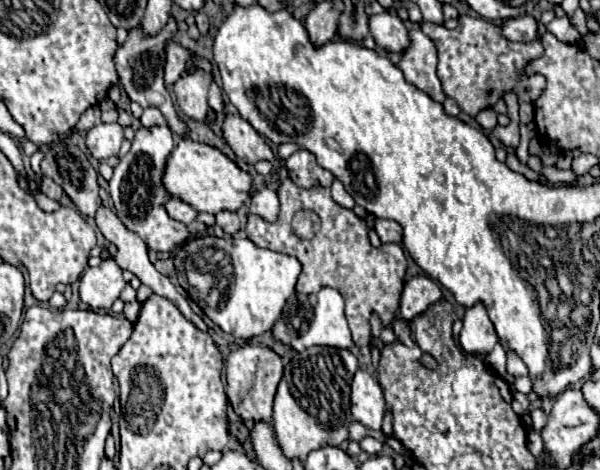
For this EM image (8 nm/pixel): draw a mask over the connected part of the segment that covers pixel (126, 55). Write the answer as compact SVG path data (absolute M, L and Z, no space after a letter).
M171 16L169 22L155 34L155 36L145 36L141 26L129 30L127 40L117 48L115 52L115 68L119 74L119 82L123 86L123 90L127 92L131 102L137 102L141 108L147 106L155 106L163 112L163 116L167 118L167 124L171 128L171 132L181 138L185 134L185 124L177 118L171 94L165 88L163 82L163 64L165 64L165 48L167 48L167 40L171 40L177 34L177 22Z

